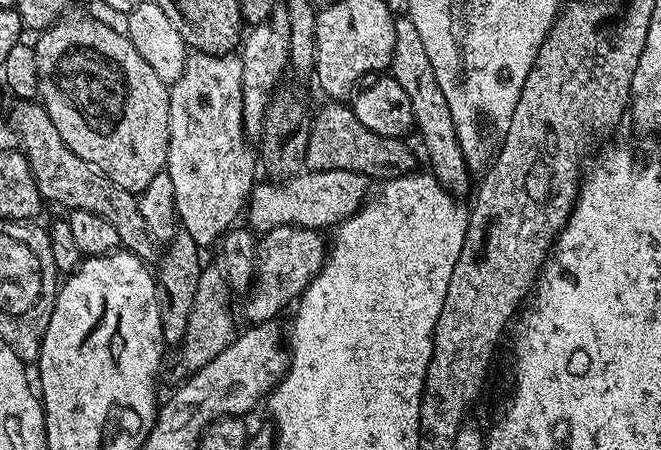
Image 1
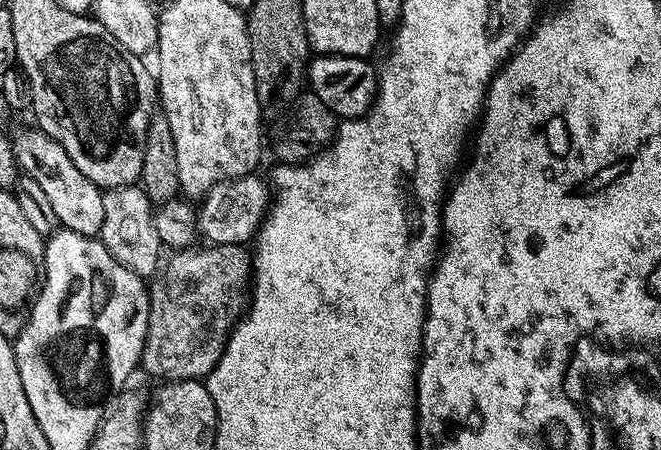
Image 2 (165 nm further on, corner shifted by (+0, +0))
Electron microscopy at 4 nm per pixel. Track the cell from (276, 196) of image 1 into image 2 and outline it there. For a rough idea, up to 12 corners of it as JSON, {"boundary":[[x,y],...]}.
{"boundary":[[251,172],[216,183],[197,227],[211,245],[259,231],[270,188]]}

